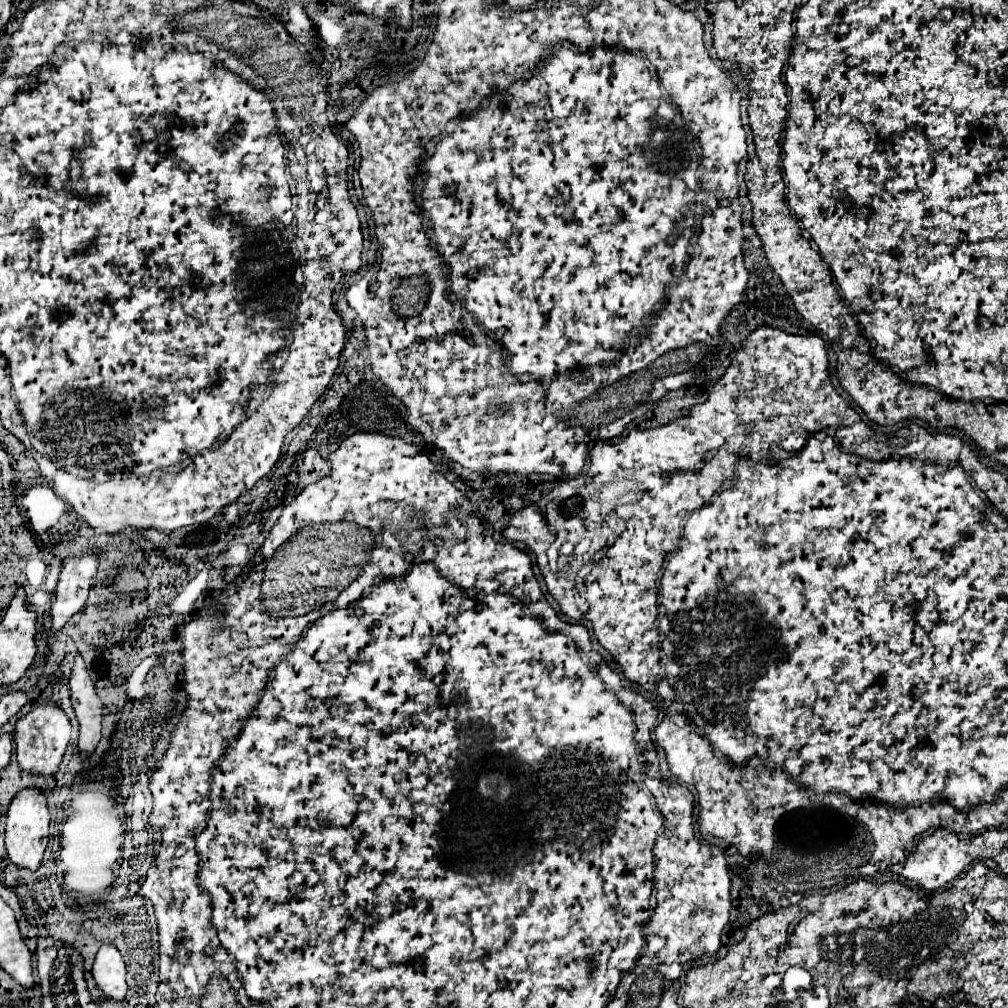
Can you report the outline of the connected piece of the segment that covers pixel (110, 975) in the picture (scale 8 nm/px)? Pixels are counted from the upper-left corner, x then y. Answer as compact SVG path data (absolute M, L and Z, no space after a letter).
M103 944L97 952L93 970L91 970L97 988L105 994L107 1000L123 1002L127 994L127 982L125 982L125 964L121 954L109 946Z

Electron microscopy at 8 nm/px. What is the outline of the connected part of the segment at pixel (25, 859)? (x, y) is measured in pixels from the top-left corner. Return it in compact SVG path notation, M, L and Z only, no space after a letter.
M23 790L19 792L7 812L7 830L5 830L5 850L11 864L17 868L37 870L43 860L43 852L49 842L49 810L47 796L39 790Z

